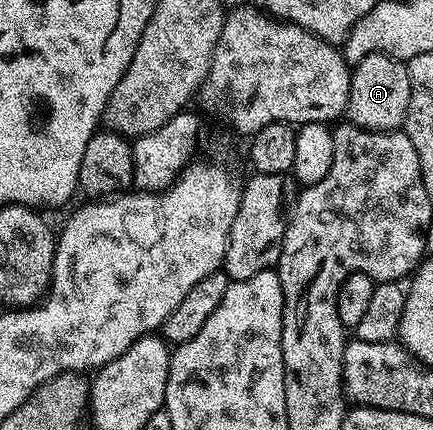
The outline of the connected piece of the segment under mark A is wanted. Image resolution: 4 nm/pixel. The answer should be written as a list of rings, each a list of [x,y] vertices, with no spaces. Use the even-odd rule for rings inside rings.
[[[384,53],[365,55],[351,70],[346,120],[358,129],[372,129],[378,133],[398,130],[409,107],[409,71],[404,62]]]

